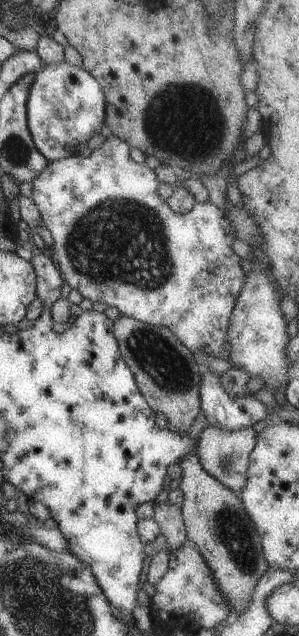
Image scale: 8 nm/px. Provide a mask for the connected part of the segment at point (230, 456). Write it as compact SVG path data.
M207 426L197 440L198 450L196 450L196 454L200 458L202 468L208 474L212 474L223 486L240 494L242 488L246 486L248 460L254 446L256 446L256 436L257 434L252 427L226 432L226 430L216 428L216 426Z

